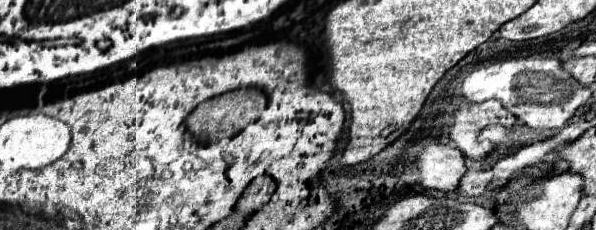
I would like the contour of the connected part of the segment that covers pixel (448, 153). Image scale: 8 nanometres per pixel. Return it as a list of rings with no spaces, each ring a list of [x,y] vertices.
[[[430,143],[420,151],[416,169],[420,175],[420,187],[436,189],[442,193],[454,191],[468,171],[464,155],[458,149],[442,143]]]

